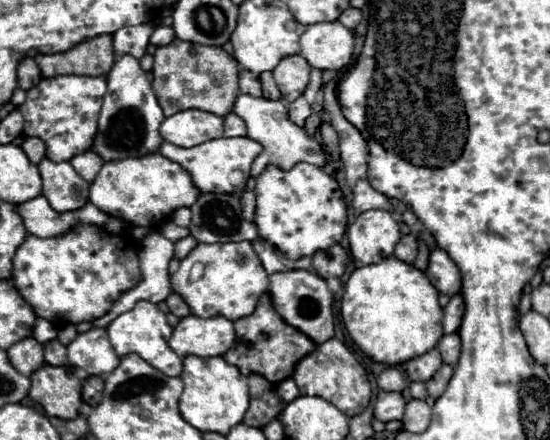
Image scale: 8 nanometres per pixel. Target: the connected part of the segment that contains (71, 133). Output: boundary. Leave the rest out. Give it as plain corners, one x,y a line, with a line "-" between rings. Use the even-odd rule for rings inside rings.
58,75
52,79
42,79
34,89
26,91
26,101
20,105
24,133
30,137
40,137
46,143
46,157
50,161
70,161
78,153
92,147
104,93
106,77

